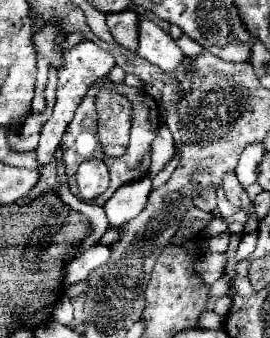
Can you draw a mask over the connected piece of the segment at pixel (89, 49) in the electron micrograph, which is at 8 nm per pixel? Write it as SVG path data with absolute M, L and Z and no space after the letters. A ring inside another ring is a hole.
M83 40L81 44L77 44L77 46L63 52L63 66L59 68L59 82L57 82L57 104L53 108L51 118L41 128L41 138L39 138L39 144L35 148L39 166L47 166L55 160L55 152L59 148L61 136L63 136L69 120L73 118L73 112L77 110L77 104L81 104L81 100L83 100L85 92L91 88L91 84L95 80L107 76L113 66L115 66L113 54L99 48L95 42L89 42L89 40Z

